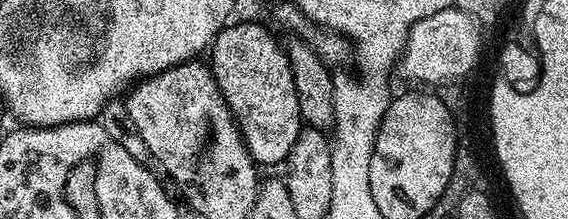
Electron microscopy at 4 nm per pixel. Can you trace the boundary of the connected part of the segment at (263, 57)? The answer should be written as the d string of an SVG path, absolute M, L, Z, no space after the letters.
M229 22L212 40L212 76L225 105L228 106L228 112L240 128L240 136L244 139L250 157L258 165L264 166L265 163L266 166L272 167L275 163L283 164L302 129L298 93L294 85L294 73L290 69L288 52L262 24L236 22Z

